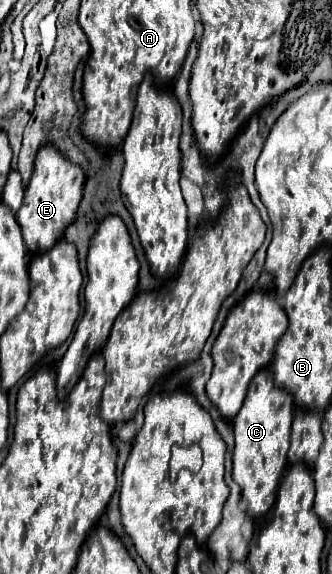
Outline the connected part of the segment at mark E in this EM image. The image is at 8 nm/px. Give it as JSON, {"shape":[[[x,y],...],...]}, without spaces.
{"shape":[[[43,146],[35,158],[35,170],[25,190],[23,206],[17,212],[17,222],[23,230],[23,240],[29,252],[43,254],[63,238],[65,228],[75,220],[77,206],[83,196],[85,172],[79,164],[69,162],[55,146]]]}

